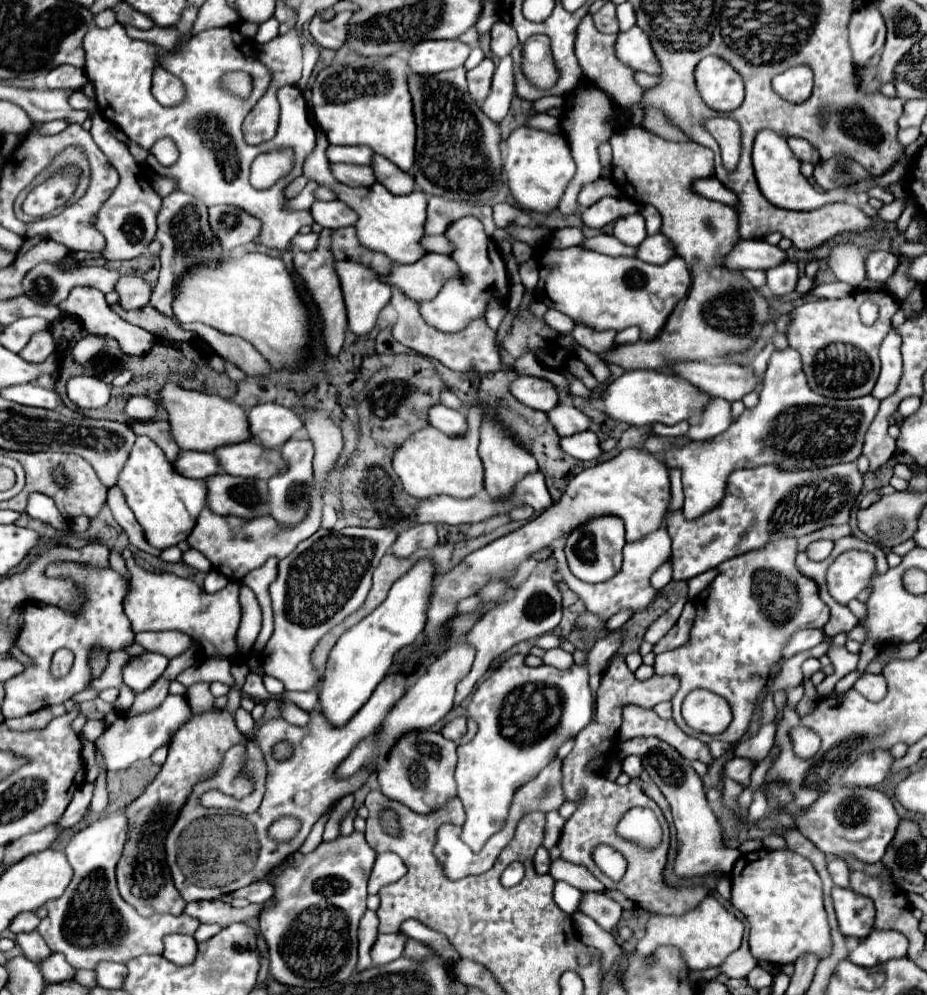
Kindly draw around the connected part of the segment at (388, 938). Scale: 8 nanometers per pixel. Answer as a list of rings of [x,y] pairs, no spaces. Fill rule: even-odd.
[[[403,933],[379,935],[371,949],[373,965],[383,965],[383,963],[391,963],[391,961],[399,959],[403,955],[405,943],[407,943],[407,935],[403,935]]]

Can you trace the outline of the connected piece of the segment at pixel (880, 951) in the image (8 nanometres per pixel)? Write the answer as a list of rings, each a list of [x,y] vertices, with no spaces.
[[[873,929],[867,939],[859,943],[849,959],[859,967],[875,967],[889,959],[899,959],[907,955],[907,937],[897,931],[877,931]]]

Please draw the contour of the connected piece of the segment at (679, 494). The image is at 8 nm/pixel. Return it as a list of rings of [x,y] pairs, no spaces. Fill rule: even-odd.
[[[679,469],[671,471],[671,505],[669,511],[679,511],[683,507],[683,491],[681,491],[681,473]]]

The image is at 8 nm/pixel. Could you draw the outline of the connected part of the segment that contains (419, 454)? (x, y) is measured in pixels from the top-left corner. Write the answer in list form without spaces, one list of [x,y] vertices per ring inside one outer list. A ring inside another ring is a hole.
[[[471,405],[467,411],[469,431],[463,437],[447,437],[435,427],[423,427],[419,433],[413,433],[405,445],[395,451],[393,469],[403,481],[403,489],[417,499],[429,499],[435,495],[453,495],[453,497],[475,497],[483,491],[483,465],[477,453],[479,447],[479,425],[483,409],[481,405]]]

